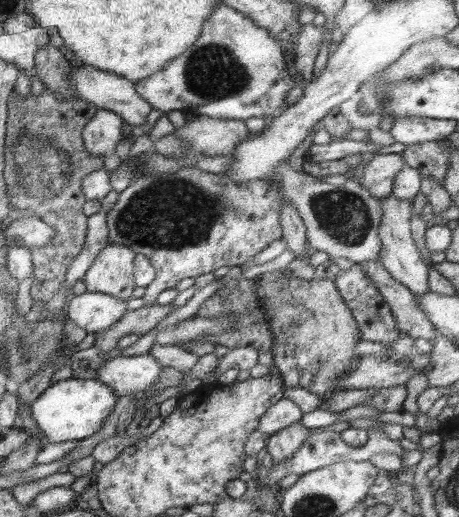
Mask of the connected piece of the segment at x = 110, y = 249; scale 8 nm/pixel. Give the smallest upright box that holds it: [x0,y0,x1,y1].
[83,243,137,302]

